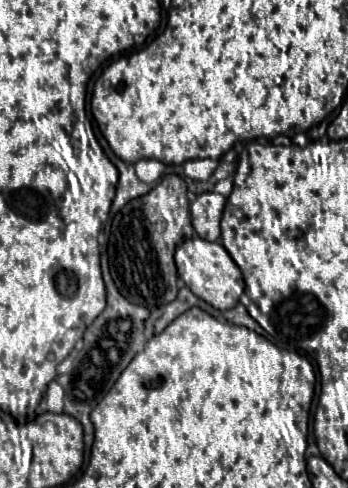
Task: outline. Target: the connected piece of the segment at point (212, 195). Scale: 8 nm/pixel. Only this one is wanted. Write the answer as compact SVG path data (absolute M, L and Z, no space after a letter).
M204 192L192 202L192 226L200 238L210 242L216 242L220 238L220 218L224 204L226 198L216 192Z

